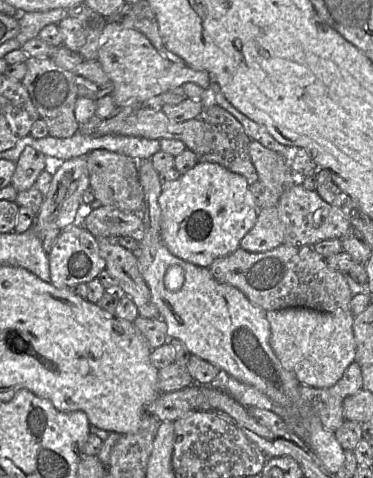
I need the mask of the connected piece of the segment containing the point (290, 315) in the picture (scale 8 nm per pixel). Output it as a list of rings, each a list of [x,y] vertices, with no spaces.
[[[299,307],[267,311],[265,316],[270,326],[270,345],[275,355],[282,366],[303,385],[332,387],[355,360],[355,316],[350,310],[329,313]]]

